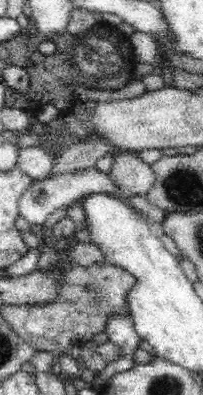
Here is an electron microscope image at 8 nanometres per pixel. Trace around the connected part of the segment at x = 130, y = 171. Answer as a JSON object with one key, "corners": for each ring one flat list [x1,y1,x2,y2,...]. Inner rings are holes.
{"corners":[[137,152,118,153,109,174,122,195,146,195,156,180,154,169]]}

